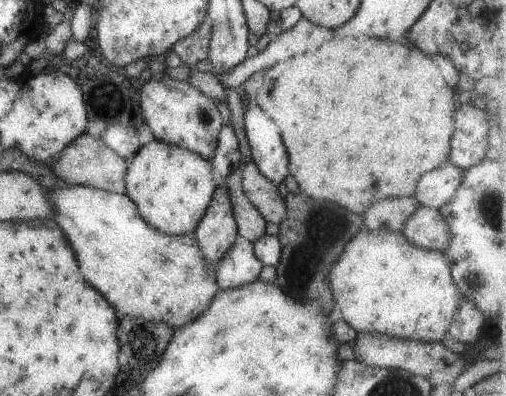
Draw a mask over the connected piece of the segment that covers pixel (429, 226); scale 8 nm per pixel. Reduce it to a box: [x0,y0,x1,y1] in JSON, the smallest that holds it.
[404,206,452,252]

